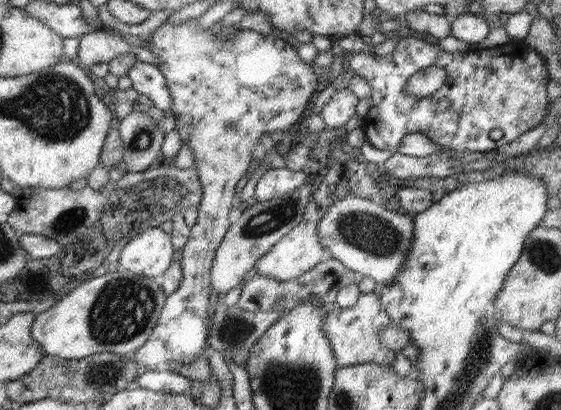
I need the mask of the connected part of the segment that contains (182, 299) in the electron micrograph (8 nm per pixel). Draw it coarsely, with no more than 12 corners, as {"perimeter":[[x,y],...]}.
{"perimeter":[[196,19],[141,42],[203,188],[182,282],[131,357],[196,362],[236,184],[318,76],[274,30]]}

